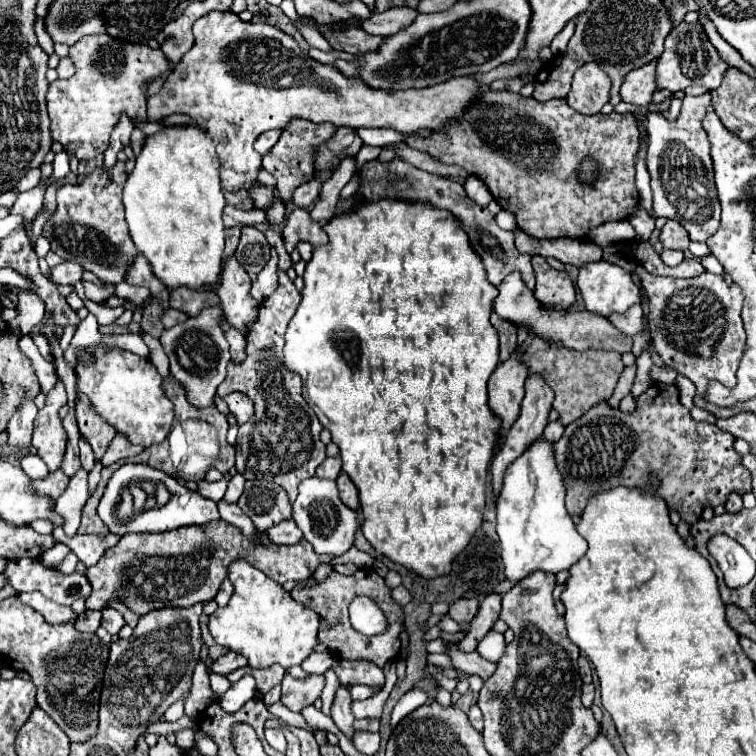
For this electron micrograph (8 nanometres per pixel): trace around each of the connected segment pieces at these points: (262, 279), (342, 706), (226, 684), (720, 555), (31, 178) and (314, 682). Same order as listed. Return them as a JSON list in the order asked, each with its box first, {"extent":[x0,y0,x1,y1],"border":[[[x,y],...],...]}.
[{"extent":[251,250,277,302],"border":[[[273,250],[273,256],[271,256],[269,264],[257,274],[257,278],[255,278],[253,286],[251,286],[251,296],[257,302],[265,300],[277,288],[277,272],[275,270],[277,270],[277,252]]]},{"extent":[333,686,353,742],"border":[[[341,686],[335,694],[335,702],[333,702],[333,722],[335,726],[347,736],[347,740],[351,742],[353,738],[353,712],[351,712],[351,696],[349,690],[345,686]]]},{"extent":[209,673,231,695],"border":[[[211,673],[209,675],[209,679],[210,679],[211,689],[217,695],[225,693],[231,686],[231,683],[224,675]]]},{"extent":[707,534,755,588],"border":[[[717,534],[707,542],[707,550],[717,560],[719,568],[725,576],[725,584],[729,588],[745,586],[753,578],[755,560],[733,538],[729,538],[725,534]]]},{"extent":[15,168,41,192],"border":[[[33,168],[33,170],[29,170],[27,176],[15,186],[15,190],[17,190],[17,192],[31,190],[31,188],[35,188],[35,186],[39,184],[39,180],[41,180],[41,170],[39,170],[39,168]]]},{"extent":[281,674,323,712],"border":[[[287,674],[281,682],[281,702],[293,712],[301,712],[305,706],[313,704],[321,696],[323,688],[323,674],[311,674],[305,678],[293,678],[291,674]]]}]

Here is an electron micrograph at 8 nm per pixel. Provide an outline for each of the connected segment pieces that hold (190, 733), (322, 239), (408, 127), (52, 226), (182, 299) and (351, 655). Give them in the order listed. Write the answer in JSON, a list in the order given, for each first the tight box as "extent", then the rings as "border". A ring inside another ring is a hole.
[{"extent":[176,729,194,748],"border":[[[185,729],[179,731],[176,736],[176,745],[180,748],[190,748],[194,742],[194,731],[193,729]]]},{"extent":[283,208,329,252],"border":[[[295,208],[285,222],[283,228],[285,248],[287,252],[293,252],[297,242],[309,242],[313,246],[323,246],[329,242],[327,234],[323,232],[321,222],[315,222],[305,208]]]},{"extent":[147,12,483,194],"border":[[[209,12],[195,22],[193,34],[193,48],[167,76],[161,90],[149,96],[147,114],[149,120],[157,120],[157,106],[167,106],[167,110],[161,110],[161,116],[169,116],[173,112],[183,112],[191,116],[199,124],[199,128],[207,136],[211,136],[217,154],[221,156],[221,188],[231,194],[257,180],[257,174],[261,170],[261,156],[253,148],[257,136],[273,128],[283,130],[293,118],[311,120],[315,124],[329,122],[335,128],[393,128],[403,134],[411,134],[419,128],[443,130],[453,120],[459,120],[469,108],[469,104],[473,104],[483,90],[475,76],[461,76],[423,90],[401,90],[393,94],[365,88],[361,80],[341,76],[341,72],[337,72],[337,68],[333,68],[331,64],[321,64],[313,58],[307,58],[307,52],[277,26],[241,22],[239,16],[233,12]]]},{"extent":[43,161,139,284],"border":[[[118,161],[115,168],[111,168],[109,172],[105,172],[103,168],[97,168],[91,174],[87,174],[83,182],[61,186],[57,190],[57,208],[43,224],[43,236],[49,240],[51,250],[57,256],[61,256],[63,260],[79,262],[85,270],[97,274],[101,280],[111,282],[111,284],[125,280],[125,272],[127,272],[129,264],[139,254],[127,232],[127,222],[125,222],[125,208],[123,208],[123,196],[121,196],[123,184],[127,180],[125,165],[126,162]]]},{"extent":[169,288,219,316],"border":[[[177,288],[177,292],[171,292],[169,306],[187,316],[197,316],[203,308],[219,306],[219,296],[213,292],[189,292],[189,288]]]},{"extent":[291,568,403,668],"border":[[[361,568],[351,576],[343,576],[343,574],[337,574],[333,570],[325,580],[321,580],[315,586],[303,586],[301,582],[297,582],[297,586],[291,590],[291,598],[299,600],[301,604],[313,608],[319,614],[319,618],[321,618],[319,644],[327,646],[335,654],[335,658],[351,660],[351,662],[367,660],[367,662],[383,668],[387,662],[394,661],[400,656],[399,630],[401,630],[403,610],[393,602],[391,590],[385,586],[385,580],[381,576],[377,576],[371,568]],[[355,596],[367,596],[383,610],[383,614],[387,618],[387,630],[385,632],[375,634],[375,636],[363,636],[351,626],[347,608]]]}]

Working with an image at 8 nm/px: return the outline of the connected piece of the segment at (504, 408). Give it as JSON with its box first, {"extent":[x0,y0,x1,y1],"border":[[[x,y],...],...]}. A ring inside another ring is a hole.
{"extent":[489,352,527,432],"border":[[[513,352],[509,360],[499,364],[489,378],[489,406],[503,420],[501,432],[507,432],[519,416],[527,374],[527,366],[521,362],[517,352]]]}

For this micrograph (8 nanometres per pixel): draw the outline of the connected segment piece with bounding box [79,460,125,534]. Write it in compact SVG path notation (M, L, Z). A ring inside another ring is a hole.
M121 460L121 462L117 462L117 464L109 466L109 468L103 468L103 472L101 472L101 482L99 482L99 486L97 486L97 492L87 500L87 504L85 504L85 508L83 508L83 520L81 520L81 526L79 526L79 534L107 534L107 532L109 532L109 530L105 530L105 524L101 524L101 520L97 518L97 504L99 504L103 492L105 492L105 486L107 486L111 474L113 474L121 464L125 464L125 460Z

